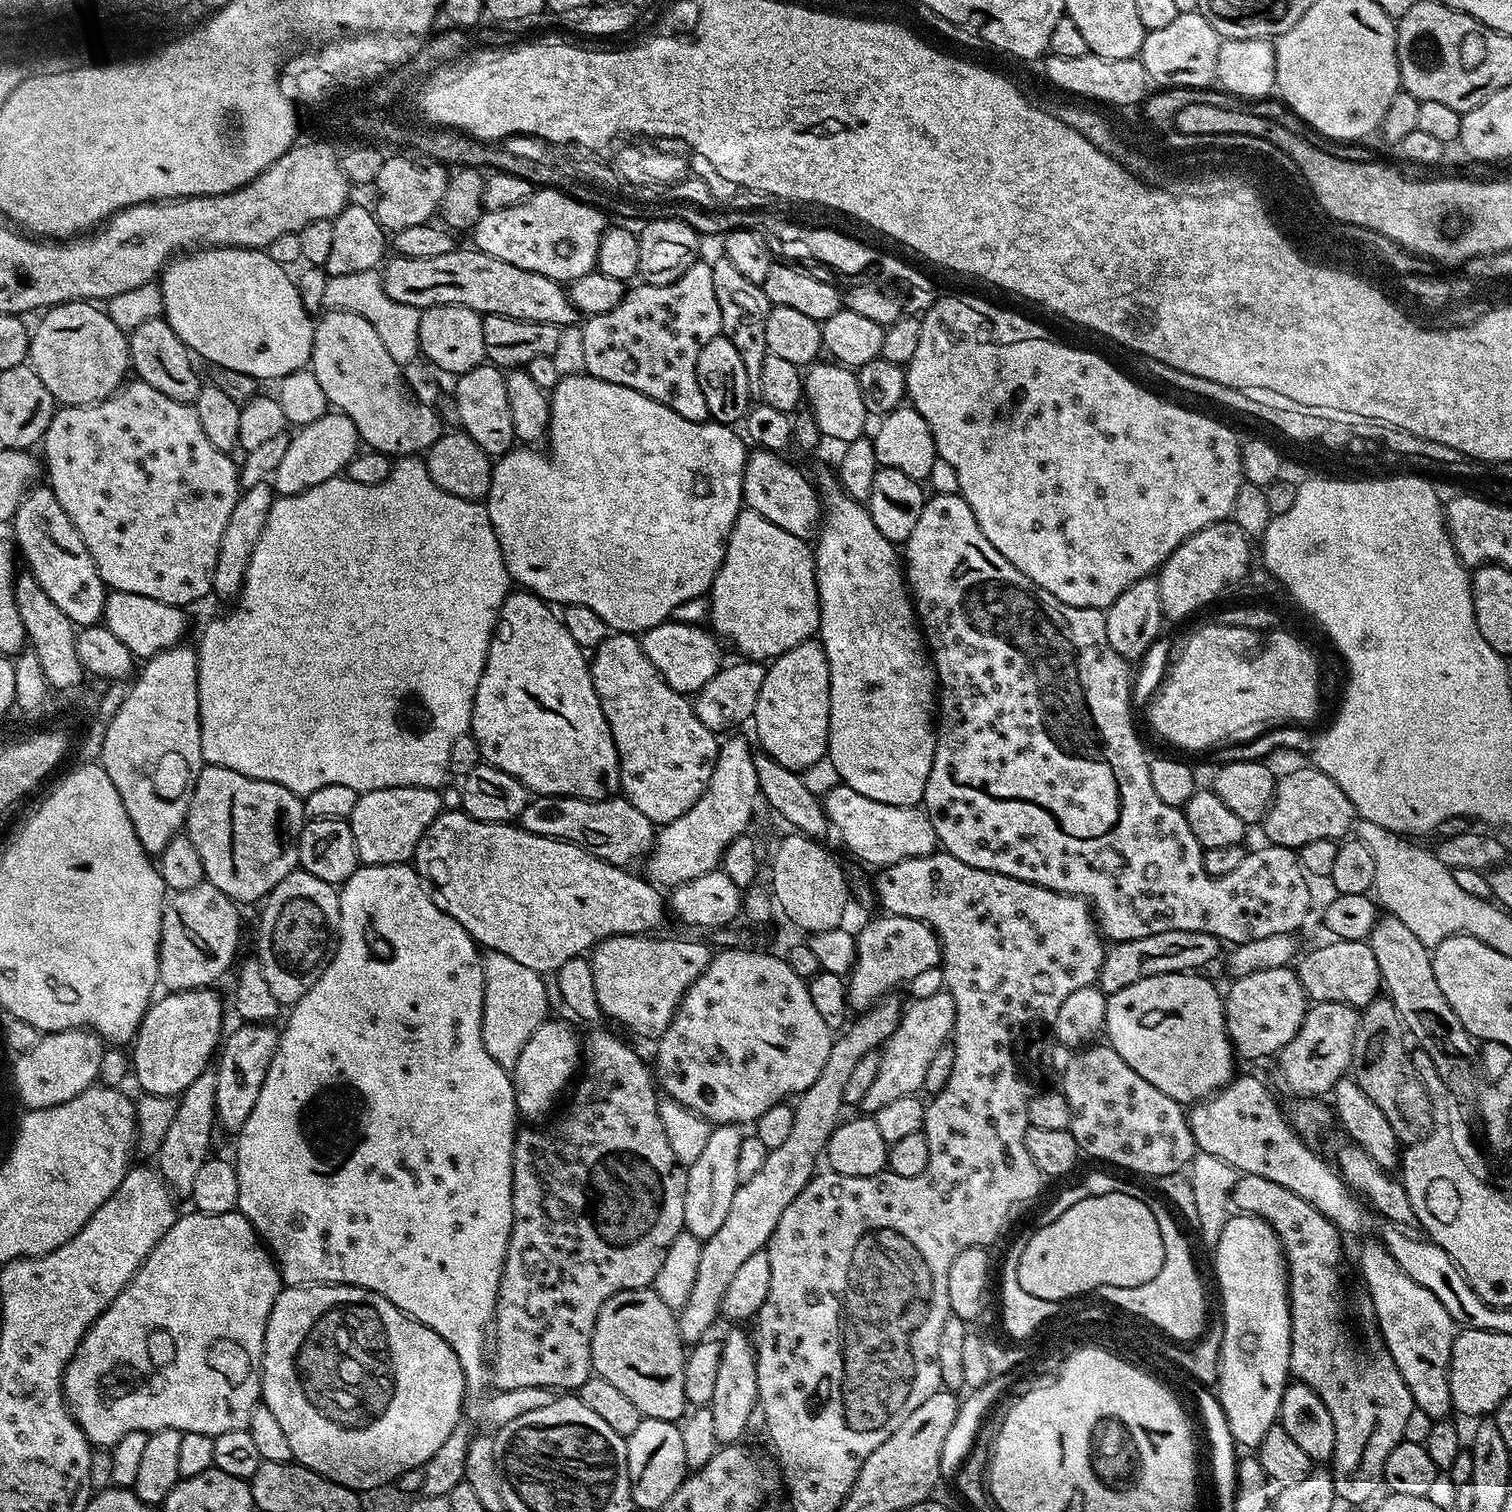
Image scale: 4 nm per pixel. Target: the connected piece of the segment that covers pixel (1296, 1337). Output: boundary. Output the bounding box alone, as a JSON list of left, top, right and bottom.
[1230,1175,1417,1504]

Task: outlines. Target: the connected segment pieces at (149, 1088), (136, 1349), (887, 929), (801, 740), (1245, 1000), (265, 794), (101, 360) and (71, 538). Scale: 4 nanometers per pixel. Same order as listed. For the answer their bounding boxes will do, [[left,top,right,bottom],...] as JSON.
[[130,987,224,1098],[64,1210,282,1450],[846,914,941,1014],[754,638,830,771],[1223,967,1310,1060],[186,764,305,905],[28,300,130,405],[10,486,105,626]]

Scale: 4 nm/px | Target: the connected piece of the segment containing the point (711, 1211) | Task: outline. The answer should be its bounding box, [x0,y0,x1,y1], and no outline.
[684,1124,745,1242]

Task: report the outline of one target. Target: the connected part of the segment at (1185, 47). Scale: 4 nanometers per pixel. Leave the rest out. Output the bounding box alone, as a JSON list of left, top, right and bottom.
[1138,12,1220,88]

